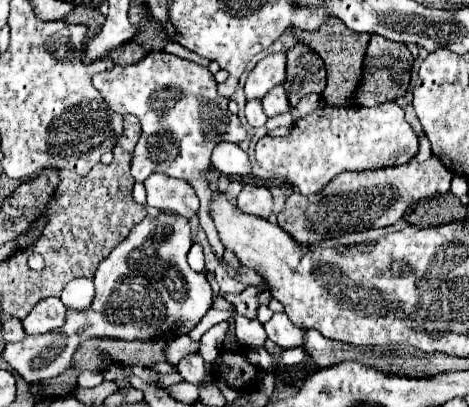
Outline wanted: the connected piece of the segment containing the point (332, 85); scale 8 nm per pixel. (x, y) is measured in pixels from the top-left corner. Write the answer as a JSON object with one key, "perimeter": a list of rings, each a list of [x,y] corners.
{"perimeter":[[[330,18],[326,24],[322,24],[314,32],[302,32],[302,30],[294,30],[294,28],[290,28],[288,32],[292,32],[300,42],[308,44],[324,60],[324,66],[328,72],[328,82],[322,92],[324,104],[326,106],[350,106],[350,96],[352,96],[352,90],[358,86],[356,82],[360,78],[360,66],[362,66],[364,50],[366,50],[370,36],[356,34],[340,20],[334,20],[334,18]]]}

